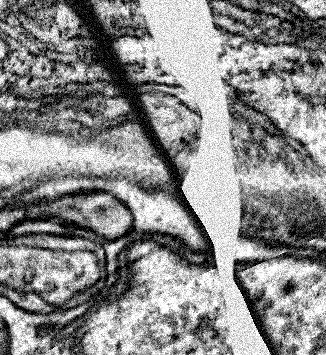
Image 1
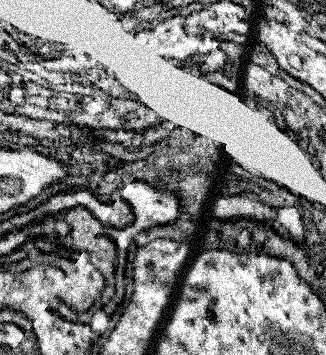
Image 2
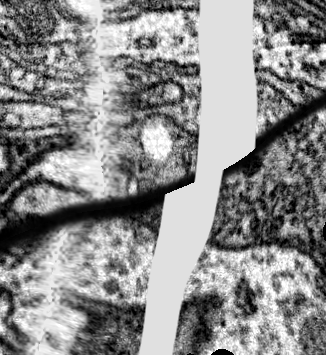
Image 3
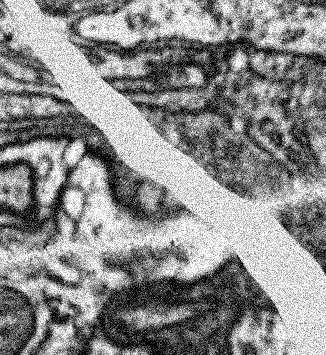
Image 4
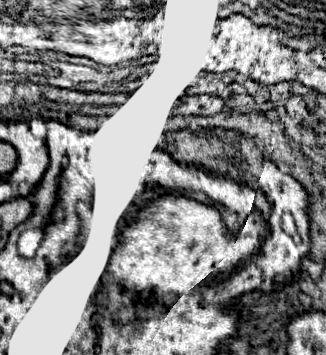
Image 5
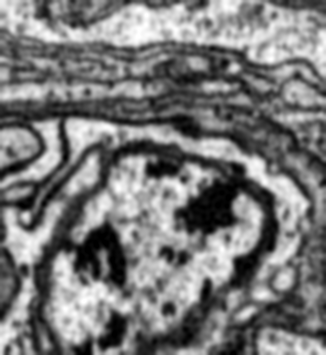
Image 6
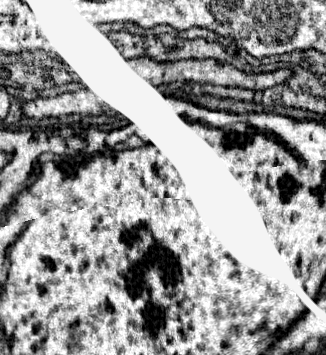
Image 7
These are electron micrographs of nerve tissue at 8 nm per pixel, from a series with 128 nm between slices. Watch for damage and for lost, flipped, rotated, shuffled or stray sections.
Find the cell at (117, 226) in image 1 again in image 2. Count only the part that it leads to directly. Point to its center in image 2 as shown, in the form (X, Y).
(85, 233)

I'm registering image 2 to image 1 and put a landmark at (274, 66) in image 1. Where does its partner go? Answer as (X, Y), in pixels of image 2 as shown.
(277, 30)

